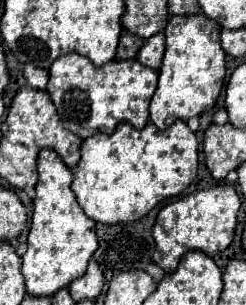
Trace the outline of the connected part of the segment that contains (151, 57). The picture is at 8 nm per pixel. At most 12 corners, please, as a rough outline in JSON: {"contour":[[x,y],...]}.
{"contour":[[163,31],[145,39],[137,61],[159,69],[165,35]]}

